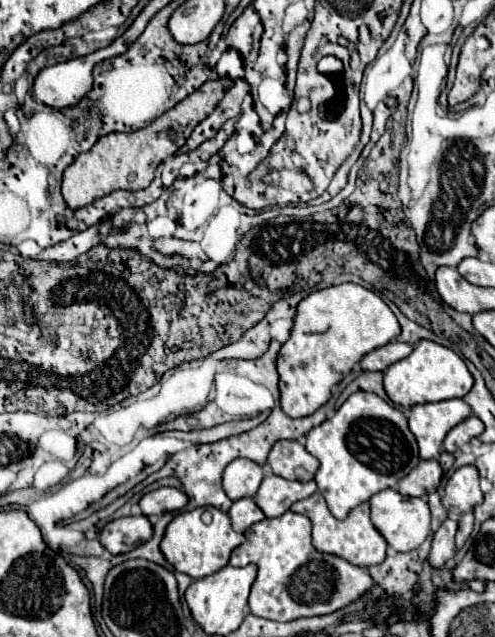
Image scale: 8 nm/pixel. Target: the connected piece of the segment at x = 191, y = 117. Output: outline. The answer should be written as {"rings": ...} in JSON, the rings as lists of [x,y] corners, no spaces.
{"rings":[[[230,79],[208,81],[206,93],[202,89],[194,91],[184,101],[180,101],[174,109],[160,115],[148,127],[138,129],[134,133],[110,133],[100,137],[90,151],[82,153],[70,167],[64,169],[62,197],[66,205],[70,209],[80,209],[118,189],[128,189],[128,191],[146,189],[154,179],[156,167],[166,157],[174,155],[186,143],[194,127],[214,111],[214,107],[220,103],[220,99],[224,97],[224,91],[230,85],[232,85]]]}

